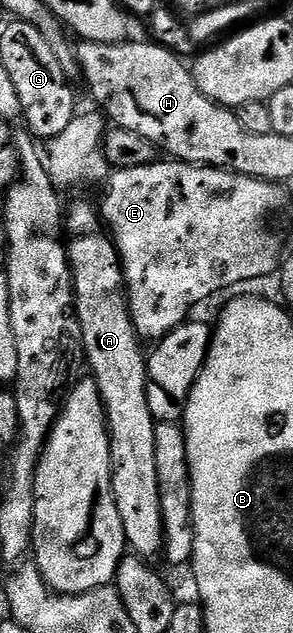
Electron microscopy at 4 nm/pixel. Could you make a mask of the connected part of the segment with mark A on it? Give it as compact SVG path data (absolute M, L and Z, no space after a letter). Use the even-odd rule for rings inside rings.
M107 234L104 235L80 235L77 237L73 243L69 242L67 244L68 249L68 262L72 266L72 285L74 288L74 319L75 322L78 324L78 339L80 335L80 339L84 342L84 355L88 358L88 363L92 366L92 371L90 371L91 378L95 379L96 384L98 385L98 389L100 390L100 396L102 397L102 401L104 402L104 412L108 414L108 436L110 437L110 449L112 450L112 488L114 489L114 501L118 505L118 517L122 517L122 525L124 526L124 541L125 544L135 554L139 555L141 559L145 561L152 561L155 560L155 555L158 556L164 550L164 518L162 517L162 497L160 496L160 482L158 481L158 461L156 460L156 418L150 413L150 404L146 401L146 377L148 376L148 360L146 358L146 351L143 351L140 346L142 346L142 340L139 335L136 334L136 326L132 323L132 312L128 309L128 301L126 298L126 284L124 281L124 269L120 262L120 253L116 249L115 243L112 242L111 238Z

